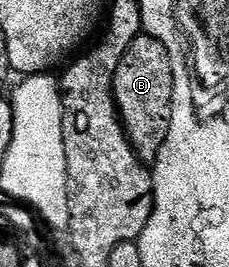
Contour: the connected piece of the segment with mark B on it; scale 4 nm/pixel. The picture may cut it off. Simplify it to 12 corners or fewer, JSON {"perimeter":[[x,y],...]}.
{"perimeter":[[142,34],[114,74],[132,149],[155,161],[168,143],[174,70]]}

